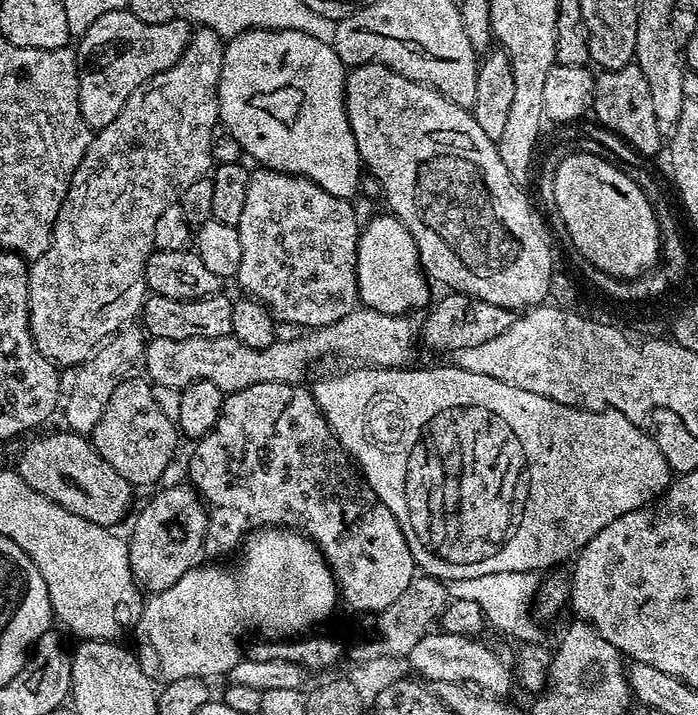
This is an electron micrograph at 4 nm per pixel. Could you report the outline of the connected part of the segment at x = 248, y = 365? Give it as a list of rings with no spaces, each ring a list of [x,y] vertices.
[[[357,306],[352,313],[346,314],[332,325],[322,325],[305,331],[305,336],[296,336],[293,340],[277,338],[274,343],[265,348],[251,348],[237,340],[235,336],[223,336],[222,338],[186,338],[175,340],[174,338],[152,338],[147,341],[146,362],[144,370],[147,379],[152,384],[175,388],[177,390],[190,386],[199,380],[214,382],[224,393],[237,392],[246,386],[254,386],[258,382],[282,382],[283,384],[300,384],[303,376],[307,374],[308,367],[315,360],[323,356],[345,356],[360,366],[369,368],[402,368],[413,363],[412,347],[418,344],[418,328],[408,321],[407,315],[391,316],[382,314],[373,308]]]

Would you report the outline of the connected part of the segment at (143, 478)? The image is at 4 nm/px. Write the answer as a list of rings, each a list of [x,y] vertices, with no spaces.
[[[141,378],[122,382],[122,386],[114,390],[90,439],[98,454],[102,454],[102,458],[106,458],[106,462],[110,462],[110,466],[114,466],[128,484],[139,486],[154,483],[167,470],[176,452],[176,436],[176,421],[162,414],[158,402],[154,402],[152,384]]]

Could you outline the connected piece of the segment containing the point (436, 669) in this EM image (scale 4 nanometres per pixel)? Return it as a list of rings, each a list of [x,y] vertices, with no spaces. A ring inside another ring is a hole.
[[[431,632],[424,635],[410,650],[406,658],[413,672],[423,681],[432,684],[454,682],[465,686],[477,686],[479,689],[504,696],[511,684],[514,684],[514,672],[511,665],[492,648],[484,644],[485,641],[475,637],[460,635],[446,635],[441,632]]]

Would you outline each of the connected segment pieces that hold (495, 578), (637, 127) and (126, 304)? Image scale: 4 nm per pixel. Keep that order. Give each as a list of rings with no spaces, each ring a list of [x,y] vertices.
[[[503,572],[502,574],[482,574],[482,578],[462,578],[447,585],[449,597],[453,600],[467,598],[482,606],[488,624],[498,631],[520,640],[524,644],[543,645],[544,632],[534,615],[536,592],[540,589],[541,577],[535,572]]]
[[[635,63],[618,70],[604,70],[596,76],[596,90],[592,98],[595,123],[618,134],[644,156],[652,156],[660,148],[662,137],[658,130],[658,118],[654,118],[654,105],[650,99],[650,86]]]
[[[203,26],[197,27],[188,40],[182,58],[178,58],[178,62],[174,62],[174,66],[170,66],[170,70],[162,70],[158,74],[154,74],[154,78],[142,82],[142,86],[138,86],[138,90],[134,90],[134,94],[130,94],[130,98],[126,102],[126,106],[122,106],[118,118],[114,118],[114,122],[110,122],[110,126],[99,129],[93,135],[78,170],[73,174],[66,198],[58,210],[58,218],[52,223],[52,244],[46,250],[46,254],[42,254],[37,260],[31,261],[28,269],[28,309],[30,310],[32,337],[41,354],[61,369],[69,368],[69,370],[72,370],[91,360],[96,355],[96,349],[105,340],[115,336],[121,328],[131,325],[135,321],[132,320],[135,316],[137,319],[141,315],[144,301],[149,295],[148,283],[146,282],[146,262],[156,248],[154,226],[160,224],[162,213],[169,206],[179,201],[181,194],[186,190],[186,186],[205,179],[214,164],[210,154],[210,134],[220,124],[218,86],[222,74],[224,46],[225,41],[214,30]]]

